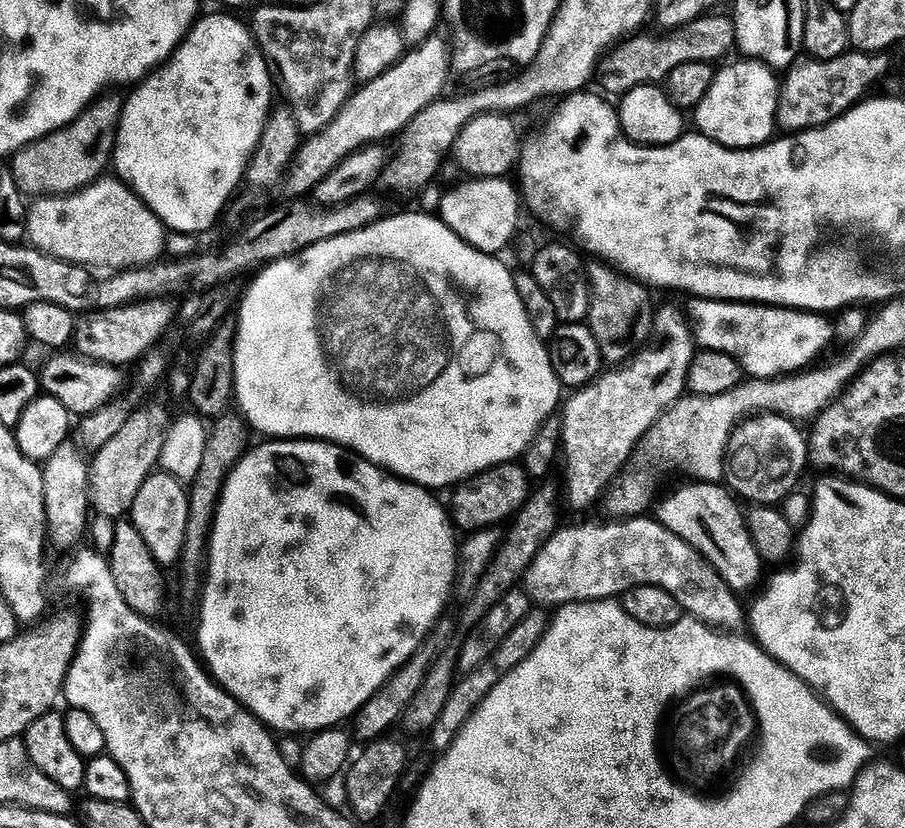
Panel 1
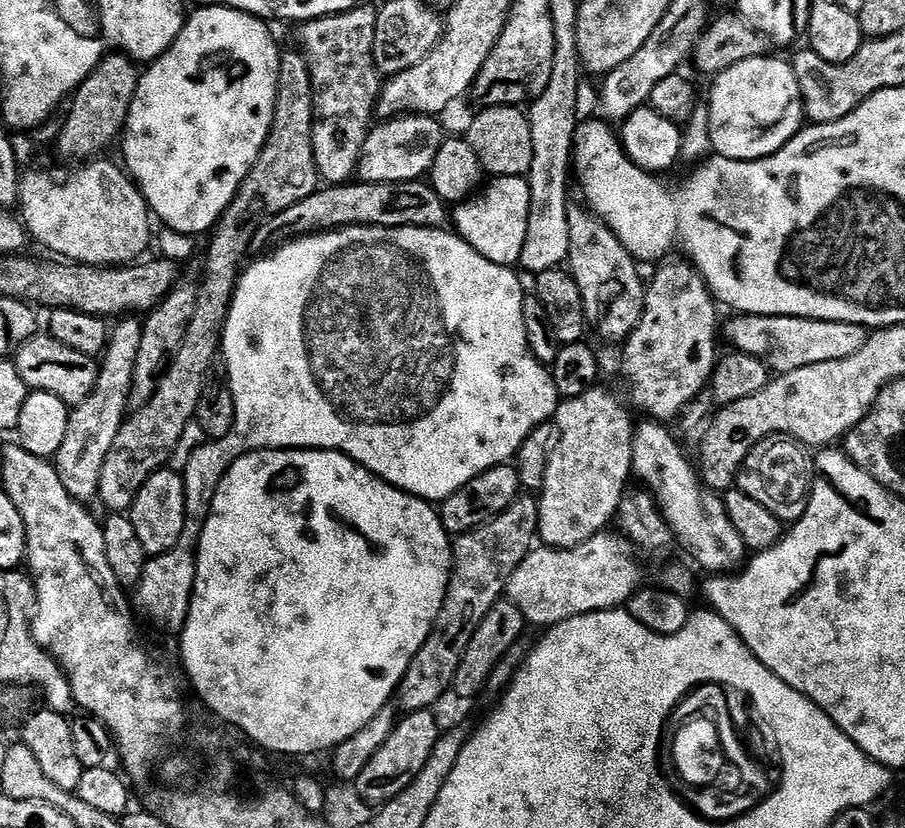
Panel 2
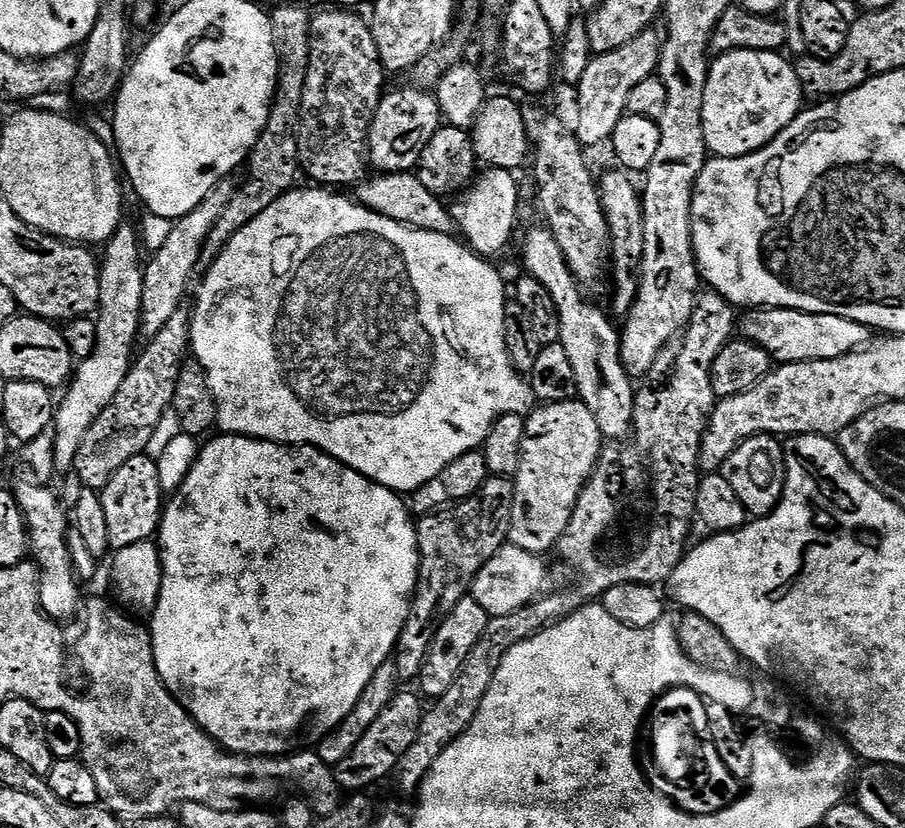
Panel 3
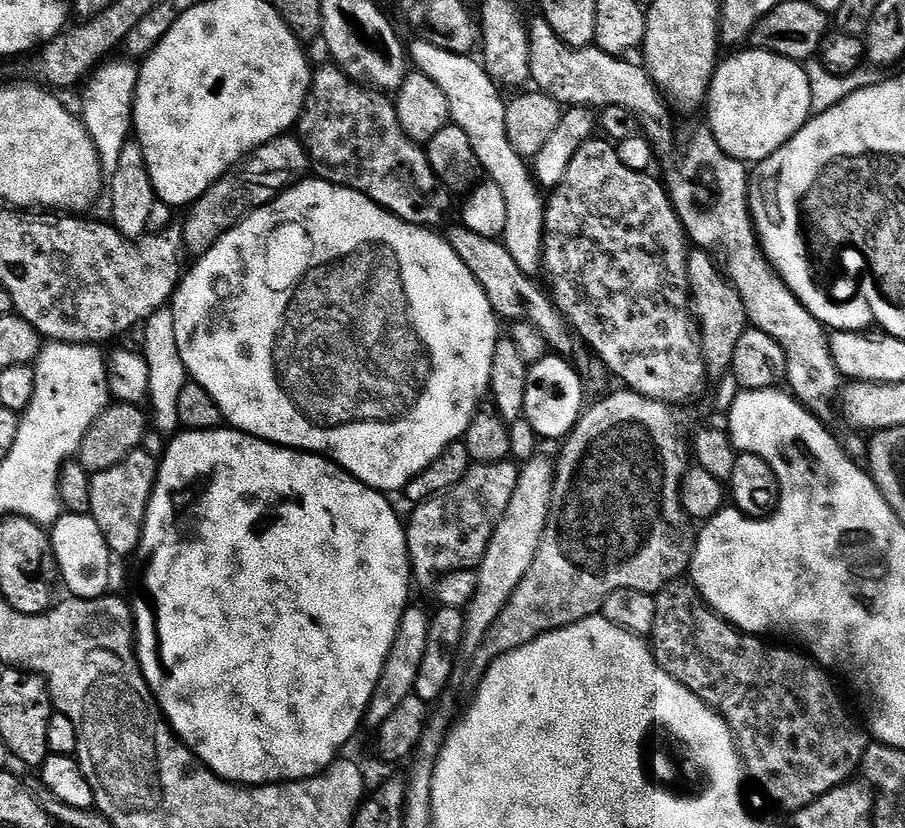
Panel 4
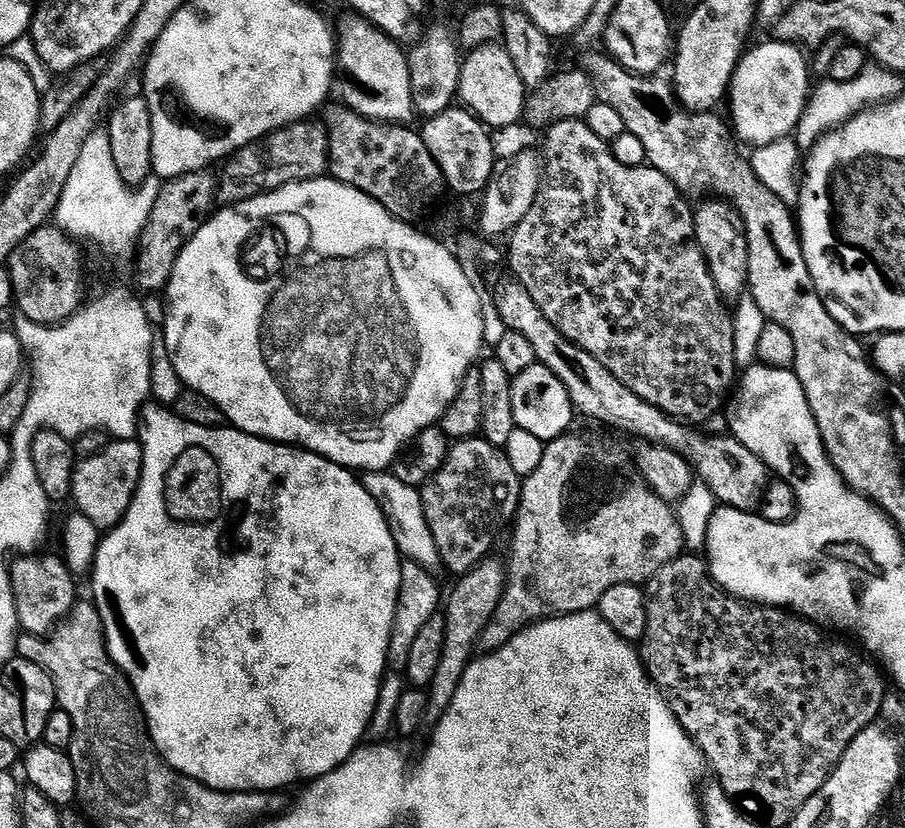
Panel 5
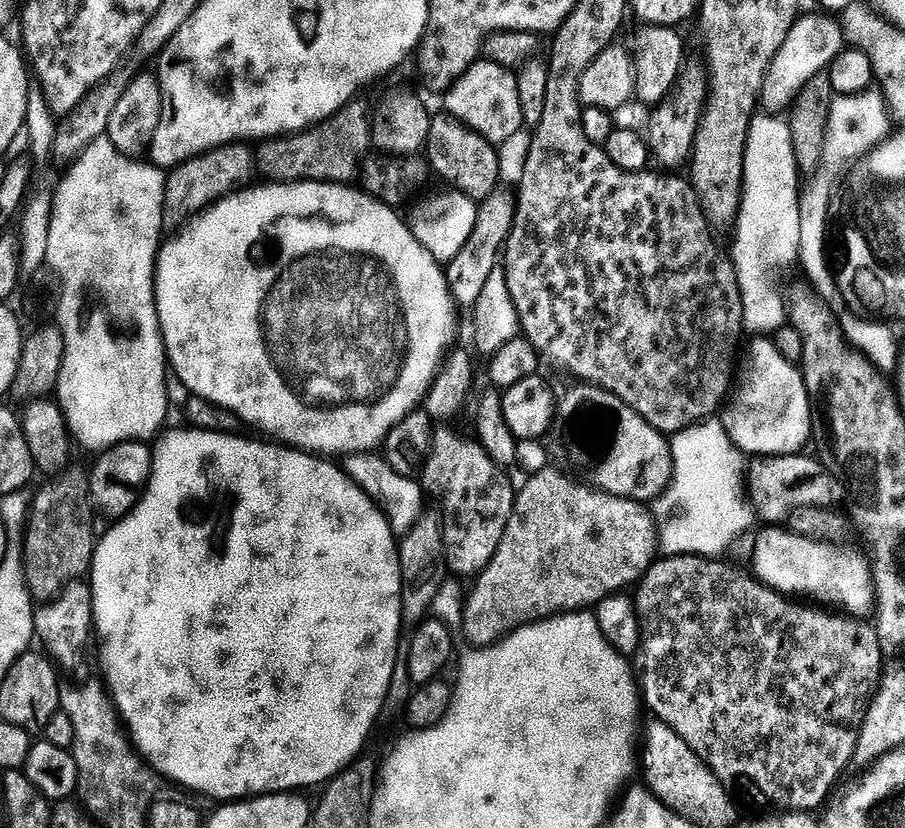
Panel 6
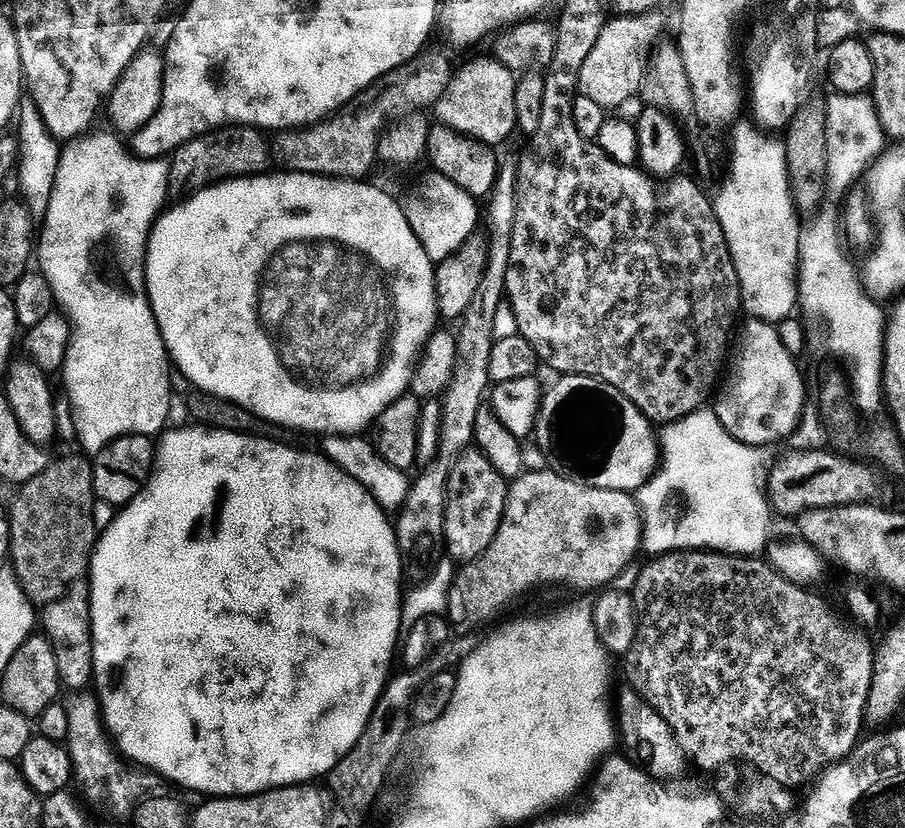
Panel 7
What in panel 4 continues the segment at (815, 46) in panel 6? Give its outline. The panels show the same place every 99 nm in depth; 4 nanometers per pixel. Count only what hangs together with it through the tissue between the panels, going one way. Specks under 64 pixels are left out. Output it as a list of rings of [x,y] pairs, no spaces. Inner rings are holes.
[[[747,50],[737,56],[728,56],[717,63],[711,80],[708,81],[706,103],[708,102],[708,123],[706,128],[711,132],[718,146],[728,156],[743,162],[750,161],[751,156],[756,156],[764,148],[776,119],[784,112],[784,103],[792,96],[792,87],[795,86],[796,72],[798,76],[797,61],[787,60],[773,52]]]

